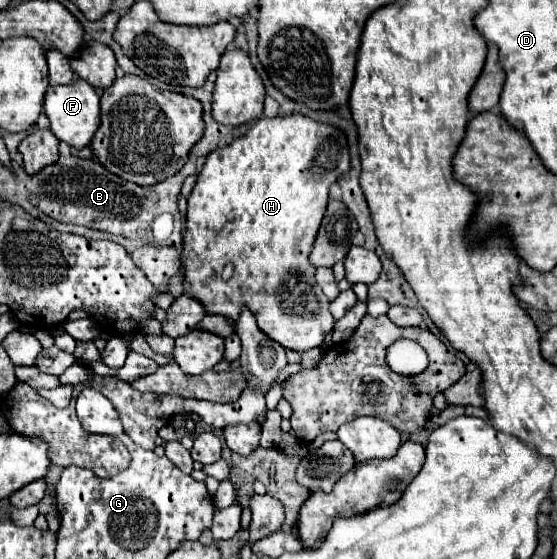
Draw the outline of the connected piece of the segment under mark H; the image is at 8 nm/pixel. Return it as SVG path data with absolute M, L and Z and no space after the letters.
M291 113L285 117L259 117L257 121L251 123L249 131L235 139L229 147L223 149L215 149L207 155L207 161L201 169L201 173L197 175L197 183L189 195L189 207L187 207L187 233L183 237L183 267L185 267L185 281L189 283L189 295L197 295L195 299L199 299L205 307L207 313L213 315L223 315L231 321L235 321L239 317L239 307L249 307L251 313L257 317L257 323L261 327L261 331L265 331L271 339L275 339L277 343L281 343L285 349L293 349L293 351L309 351L313 347L321 347L321 343L325 341L325 335L333 329L333 315L329 313L329 299L323 295L323 291L319 291L317 283L315 283L315 267L309 263L309 253L317 235L317 229L321 225L325 207L329 201L329 187L351 169L351 159L349 159L349 143L347 143L347 135L343 129L333 127L329 123L319 123L303 113Z

